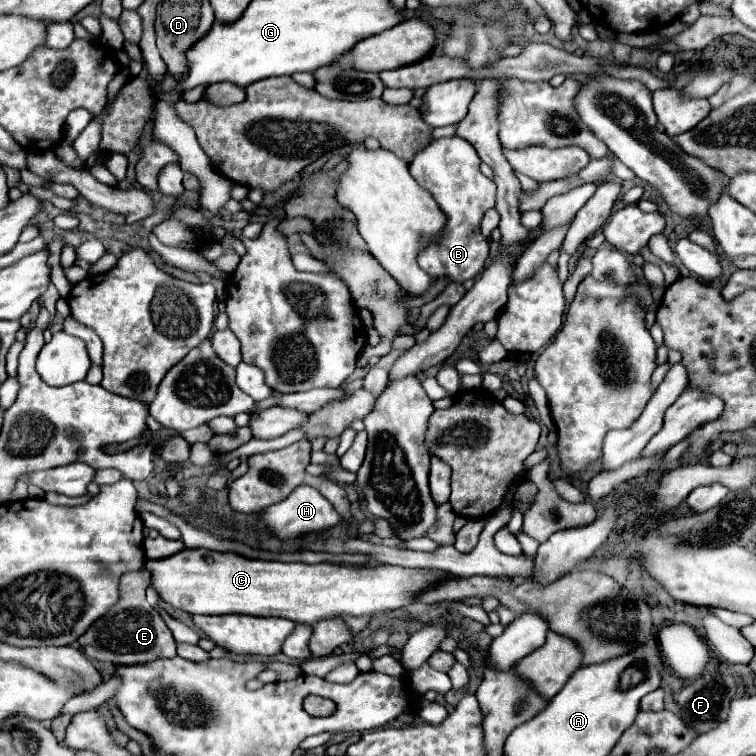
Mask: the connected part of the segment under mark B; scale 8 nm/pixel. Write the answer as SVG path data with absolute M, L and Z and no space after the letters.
M460 136L432 140L414 156L410 174L434 196L440 210L446 214L446 226L440 232L440 240L418 254L420 268L432 278L448 278L458 284L478 276L484 270L490 252L488 240L480 234L480 220L496 202L496 184L480 172L476 150Z

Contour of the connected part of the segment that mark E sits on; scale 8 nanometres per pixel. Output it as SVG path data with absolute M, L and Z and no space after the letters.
M126 572L120 578L120 600L112 606L106 616L98 618L80 638L80 646L84 648L86 656L108 662L114 666L130 666L130 664L146 664L158 658L174 658L176 656L176 640L170 628L164 624L158 610L154 610L146 602L146 586L148 574L146 572Z

